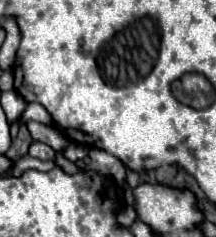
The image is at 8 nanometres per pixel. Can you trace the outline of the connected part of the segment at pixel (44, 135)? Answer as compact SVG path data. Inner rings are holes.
M37 121L27 123L27 127L29 127L31 137L35 141L41 141L41 143L53 147L57 153L63 151L63 149L67 149L67 145L69 145L69 141L63 137L63 133L57 131L55 127L49 127L49 125L43 125L43 123L37 123Z

